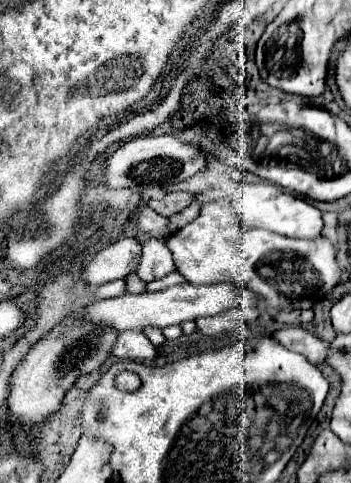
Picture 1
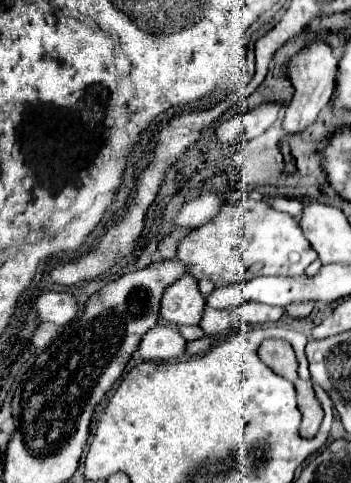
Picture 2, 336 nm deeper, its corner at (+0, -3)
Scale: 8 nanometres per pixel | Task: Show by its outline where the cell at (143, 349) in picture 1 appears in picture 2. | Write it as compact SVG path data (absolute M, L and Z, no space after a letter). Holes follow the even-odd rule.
M155 326L142 338L138 352L145 360L162 361L181 358L185 354L185 340L169 326Z

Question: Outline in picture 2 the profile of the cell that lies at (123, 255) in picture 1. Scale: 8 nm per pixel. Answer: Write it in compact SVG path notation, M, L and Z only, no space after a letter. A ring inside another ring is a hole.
M205 194L205 196L195 198L183 204L183 208L173 220L173 230L175 228L189 228L189 230L199 228L207 224L209 220L213 220L221 206L223 206L223 194Z

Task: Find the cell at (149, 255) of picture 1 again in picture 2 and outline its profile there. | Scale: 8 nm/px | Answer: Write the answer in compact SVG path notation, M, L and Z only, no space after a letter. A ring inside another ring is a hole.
M183 274L165 288L161 298L161 316L173 324L199 324L205 308L205 298L197 288L197 280Z

